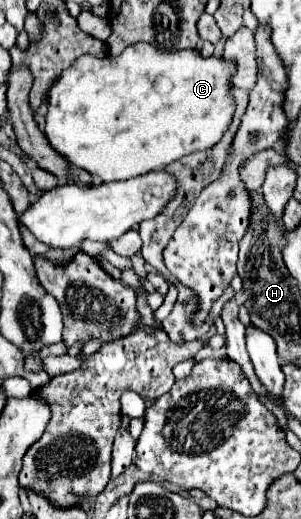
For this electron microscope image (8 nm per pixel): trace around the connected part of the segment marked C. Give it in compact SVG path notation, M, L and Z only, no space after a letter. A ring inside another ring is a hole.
M136 43L130 45L128 49L124 49L124 53L120 53L118 57L80 57L74 61L72 67L68 67L60 81L52 87L50 91L50 105L48 105L48 115L46 115L46 127L44 127L44 135L50 143L50 147L60 153L62 157L66 157L74 167L84 169L96 177L100 177L102 181L110 183L110 181L124 181L124 179L132 179L150 171L160 171L166 165L170 165L172 161L178 161L184 155L190 155L194 151L202 151L202 149L210 149L212 145L216 145L220 141L220 137L224 135L224 129L228 129L232 115L234 115L234 99L230 95L230 75L236 71L236 67L232 67L232 61L224 61L222 57L208 57L202 59L200 53L192 53L192 51L180 51L180 53L160 53L156 49L152 49L152 45L144 45L144 43Z

